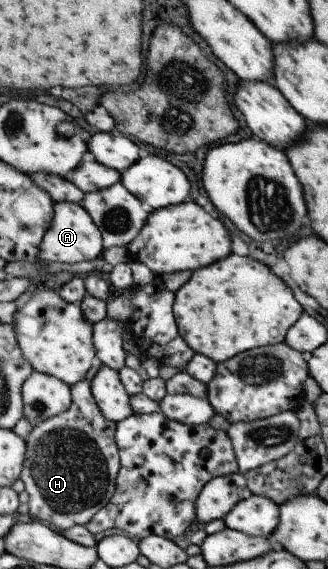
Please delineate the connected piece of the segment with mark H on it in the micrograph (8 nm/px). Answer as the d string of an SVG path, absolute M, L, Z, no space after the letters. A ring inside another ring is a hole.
M81 380L70 386L70 405L65 412L32 426L24 438L25 460L18 476L28 496L28 513L62 533L69 527L84 525L109 502L119 468L118 448L114 441L116 423L107 420L97 408L90 391L90 382Z

